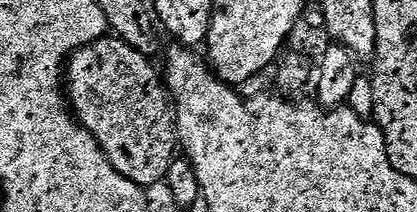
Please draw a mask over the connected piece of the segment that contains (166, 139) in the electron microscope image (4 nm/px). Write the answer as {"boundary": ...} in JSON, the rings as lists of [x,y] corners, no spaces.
{"boundary":[[[106,35],[75,51],[65,71],[70,79],[67,97],[77,120],[98,141],[117,173],[144,189],[166,180],[181,145],[170,92],[148,59],[118,36]]]}

